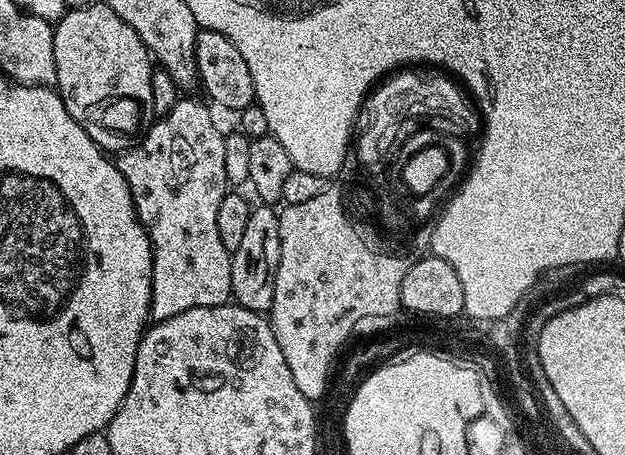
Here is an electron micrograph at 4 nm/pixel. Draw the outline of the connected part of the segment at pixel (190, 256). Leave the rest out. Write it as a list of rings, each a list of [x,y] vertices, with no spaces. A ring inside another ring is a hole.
[[[185,96],[178,97],[175,108],[160,115],[156,119],[157,123],[146,134],[144,131],[139,140],[134,141],[122,153],[126,153],[122,158],[116,159],[123,180],[127,180],[127,188],[131,188],[137,218],[143,224],[149,237],[149,246],[153,249],[149,305],[149,317],[153,322],[162,322],[171,316],[179,316],[179,312],[187,312],[187,308],[226,305],[233,293],[231,252],[223,248],[223,240],[219,240],[218,227],[219,204],[230,189],[227,180],[227,159],[223,157],[225,134],[213,119],[214,111],[204,101],[202,102]]]

